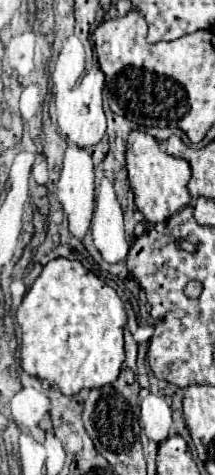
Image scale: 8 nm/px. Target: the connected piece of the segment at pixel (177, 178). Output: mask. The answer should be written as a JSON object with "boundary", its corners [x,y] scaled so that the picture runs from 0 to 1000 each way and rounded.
{"boundary":[[[614,276],[595,284],[586,305],[586,352],[605,368],[605,394],[623,406],[633,436],[698,469],[753,469],[781,457],[800,457],[828,440],[865,436],[884,423],[874,406],[874,381],[893,373],[874,339],[847,339],[828,331],[781,326],[744,314],[744,297],[670,276]]]}

